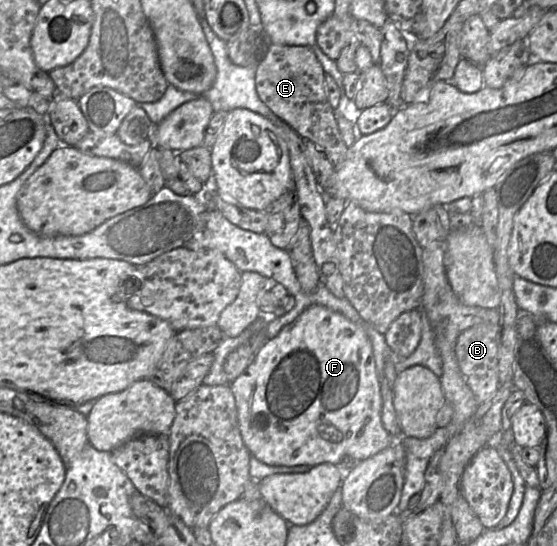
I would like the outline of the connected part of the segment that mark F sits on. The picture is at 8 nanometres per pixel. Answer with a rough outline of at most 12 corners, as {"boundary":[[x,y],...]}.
{"boundary":[[307,308],[230,383],[272,466],[394,443],[365,330]]}

